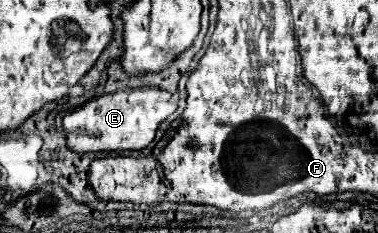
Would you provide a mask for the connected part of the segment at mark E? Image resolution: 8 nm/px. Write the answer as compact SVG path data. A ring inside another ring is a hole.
M125 88L113 94L103 94L63 116L67 144L77 154L143 150L153 142L159 124L175 110L175 96L161 88Z

